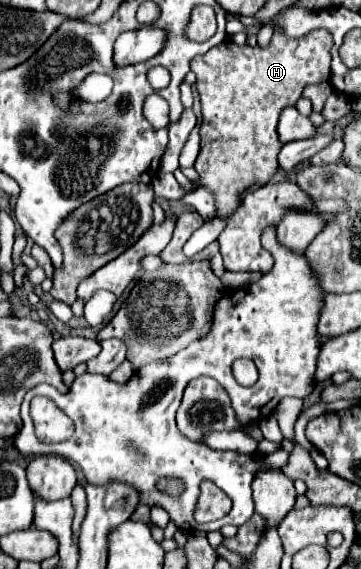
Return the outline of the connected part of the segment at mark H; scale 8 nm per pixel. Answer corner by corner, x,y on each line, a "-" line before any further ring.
314,29
304,37
288,37
286,33
276,31
268,47
260,45
240,47
226,41
190,61
190,67
198,77
196,89
200,93
202,103
202,127
200,127
202,149
194,163
198,179
192,181
196,189
200,187
210,189
214,193
216,205
238,205
244,191
252,191
254,187
260,189
274,177
274,173
278,171
276,157
282,149
282,143
276,133
278,117
286,107
296,105
306,85
324,83
330,79
330,61
332,61
330,49
332,37
326,29

